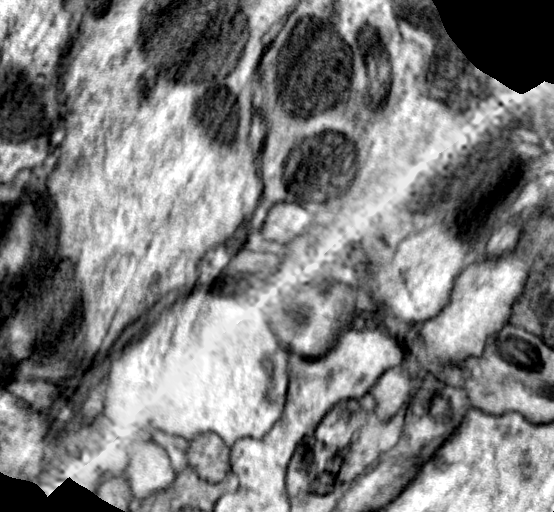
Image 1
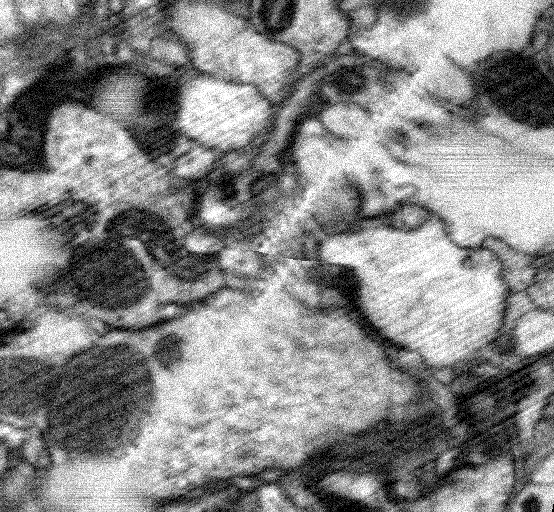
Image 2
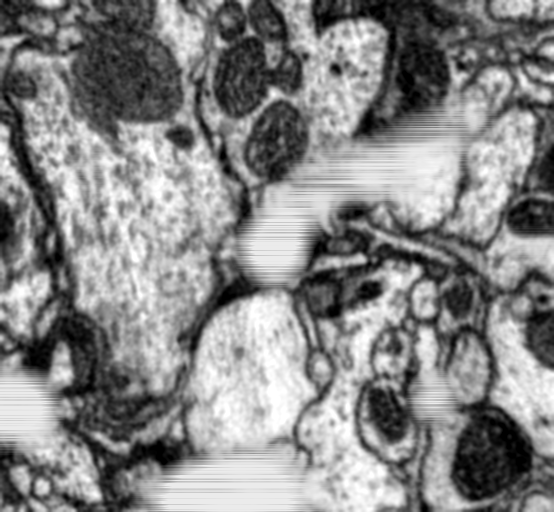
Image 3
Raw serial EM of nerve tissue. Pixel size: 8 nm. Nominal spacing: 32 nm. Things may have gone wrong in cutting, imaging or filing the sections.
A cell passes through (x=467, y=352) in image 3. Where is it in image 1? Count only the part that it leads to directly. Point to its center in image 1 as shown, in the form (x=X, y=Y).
(x=373, y=492)

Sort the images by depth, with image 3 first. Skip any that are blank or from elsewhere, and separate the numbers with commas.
3, 2, 1

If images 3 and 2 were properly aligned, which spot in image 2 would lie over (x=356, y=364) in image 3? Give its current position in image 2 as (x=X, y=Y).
(x=414, y=180)

